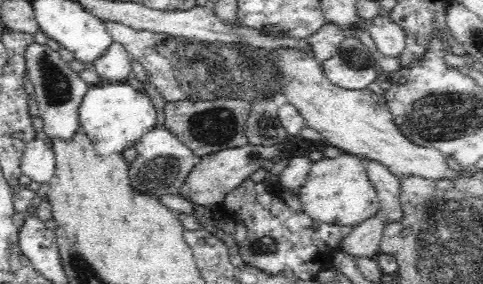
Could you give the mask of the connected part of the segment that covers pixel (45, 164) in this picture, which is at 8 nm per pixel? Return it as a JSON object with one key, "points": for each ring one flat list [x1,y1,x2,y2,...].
{"points":[[34,139,26,143,22,158,21,169,34,182,49,182,54,176,56,159,52,150,52,140]]}

